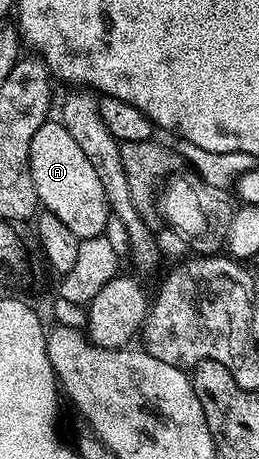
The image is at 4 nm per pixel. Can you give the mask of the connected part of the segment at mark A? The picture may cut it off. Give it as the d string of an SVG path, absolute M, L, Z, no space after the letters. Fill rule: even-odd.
M47 120L38 128L31 139L30 166L37 201L45 211L56 214L80 240L103 235L110 209L102 182L60 121Z

